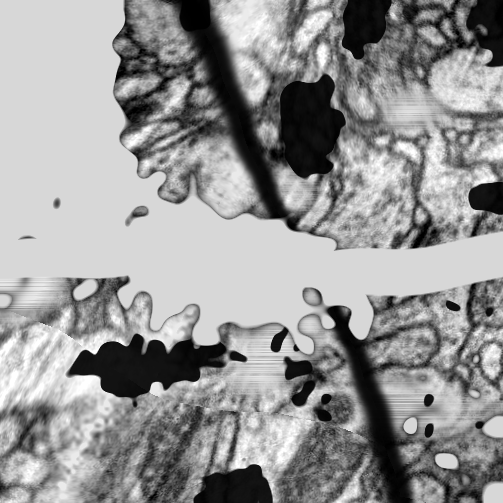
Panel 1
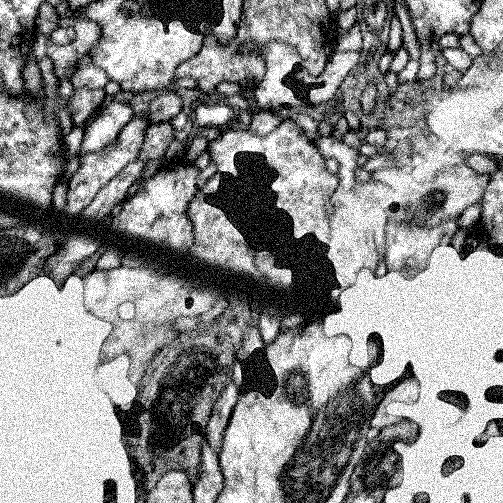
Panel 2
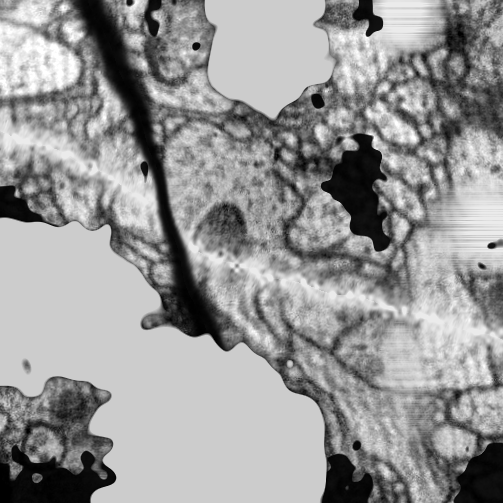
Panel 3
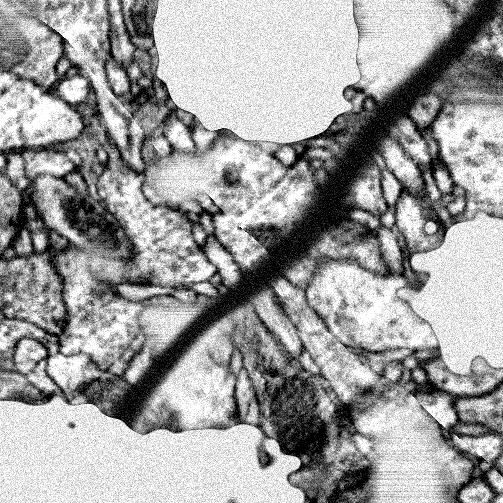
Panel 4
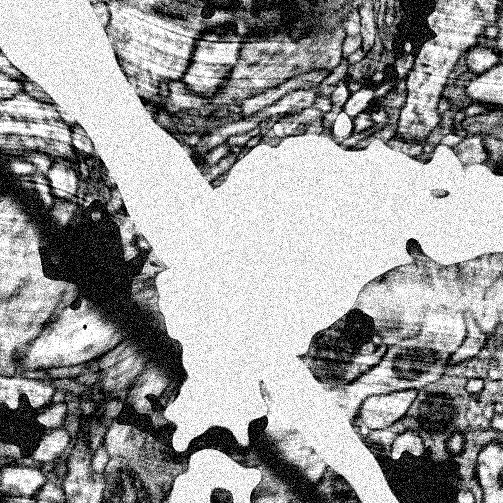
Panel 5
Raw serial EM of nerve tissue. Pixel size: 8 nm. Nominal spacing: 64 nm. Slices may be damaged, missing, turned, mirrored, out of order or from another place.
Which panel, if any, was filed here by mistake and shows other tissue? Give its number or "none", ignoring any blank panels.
none

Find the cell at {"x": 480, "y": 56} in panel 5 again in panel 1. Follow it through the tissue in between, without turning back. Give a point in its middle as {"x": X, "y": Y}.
{"x": 428, "y": 33}

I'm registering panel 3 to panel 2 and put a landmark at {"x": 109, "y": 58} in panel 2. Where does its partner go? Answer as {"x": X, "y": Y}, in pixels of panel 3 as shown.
{"x": 387, "y": 61}

